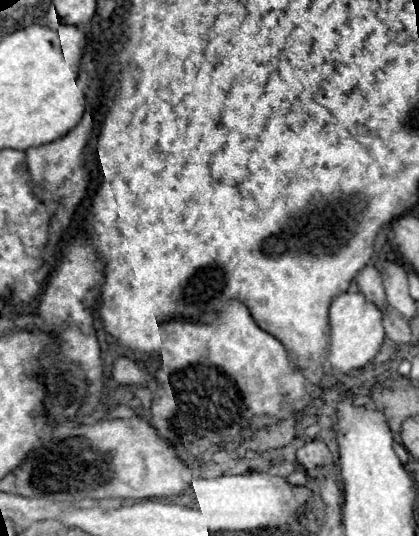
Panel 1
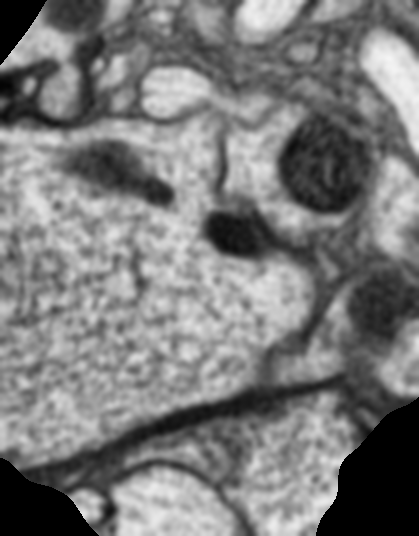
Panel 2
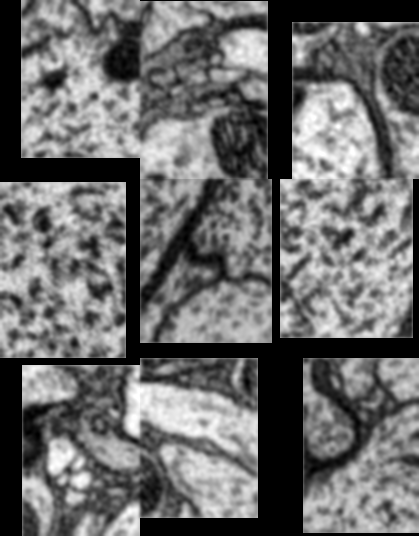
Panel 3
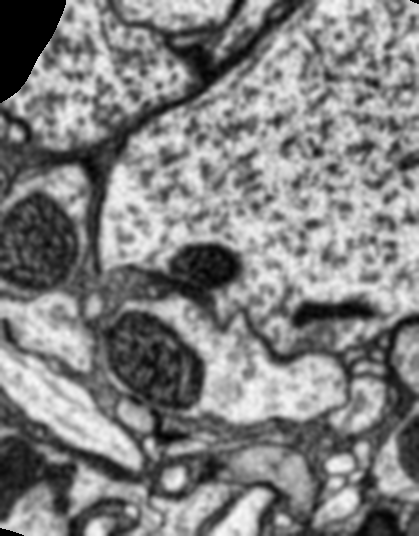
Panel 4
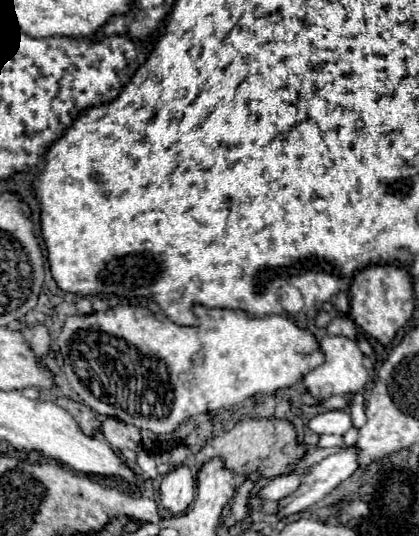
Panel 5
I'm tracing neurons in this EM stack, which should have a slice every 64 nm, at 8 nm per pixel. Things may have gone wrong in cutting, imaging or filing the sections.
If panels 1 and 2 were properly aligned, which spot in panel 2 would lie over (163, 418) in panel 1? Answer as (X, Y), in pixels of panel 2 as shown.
(340, 214)

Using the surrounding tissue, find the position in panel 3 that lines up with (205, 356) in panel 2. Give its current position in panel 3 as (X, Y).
(155, 181)

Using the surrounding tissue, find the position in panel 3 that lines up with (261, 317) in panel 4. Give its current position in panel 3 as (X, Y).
(78, 23)

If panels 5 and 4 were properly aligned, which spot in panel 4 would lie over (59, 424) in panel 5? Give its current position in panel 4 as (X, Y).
(74, 403)

